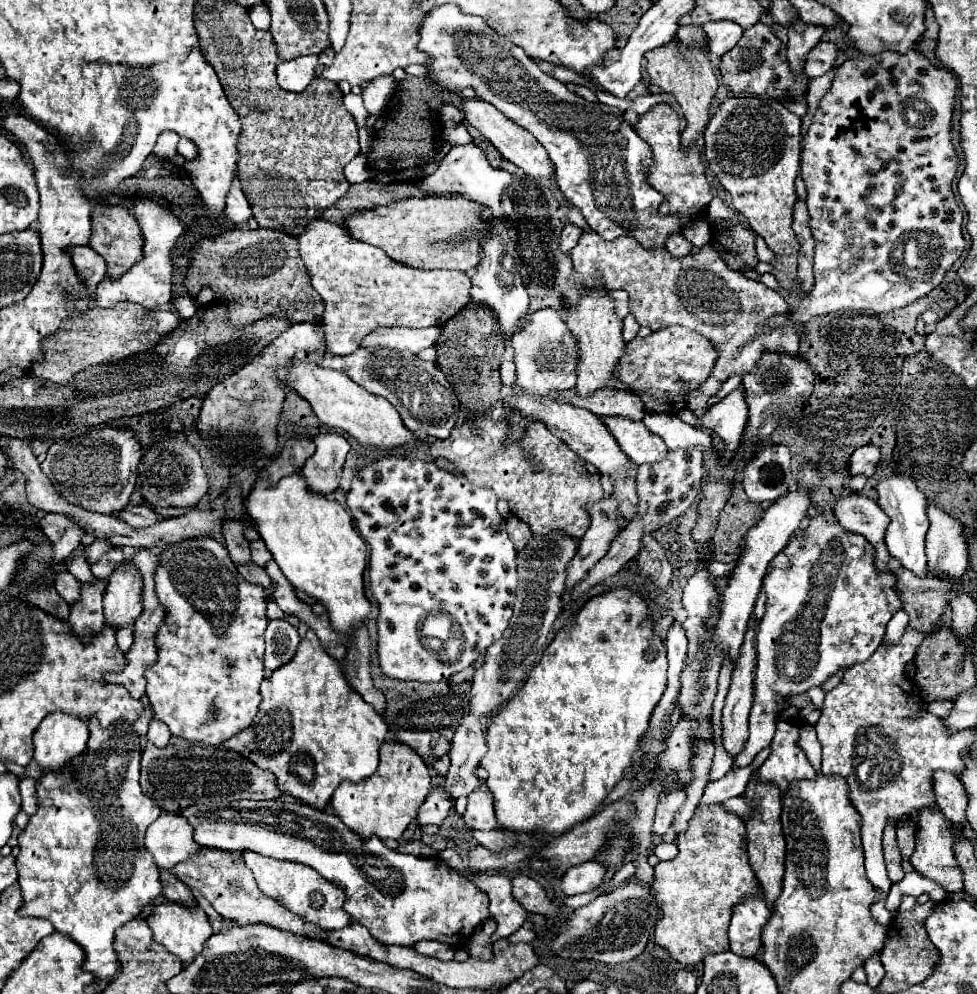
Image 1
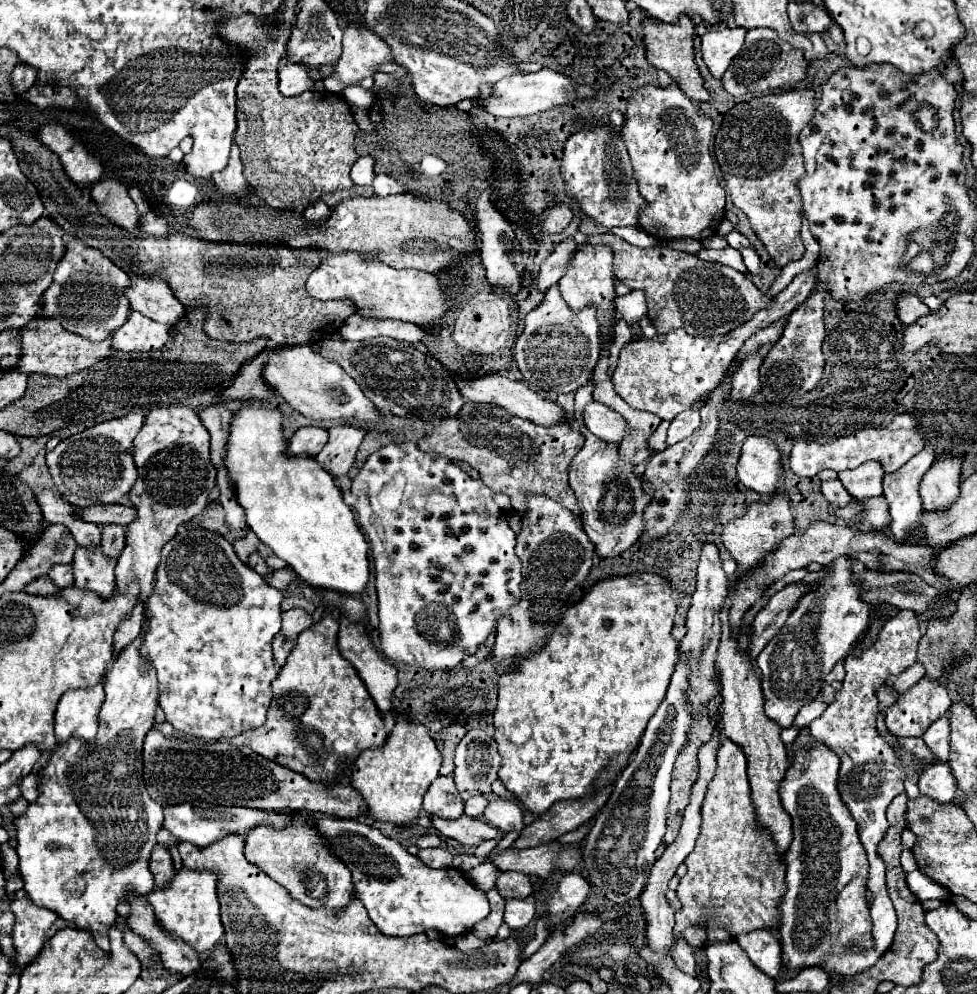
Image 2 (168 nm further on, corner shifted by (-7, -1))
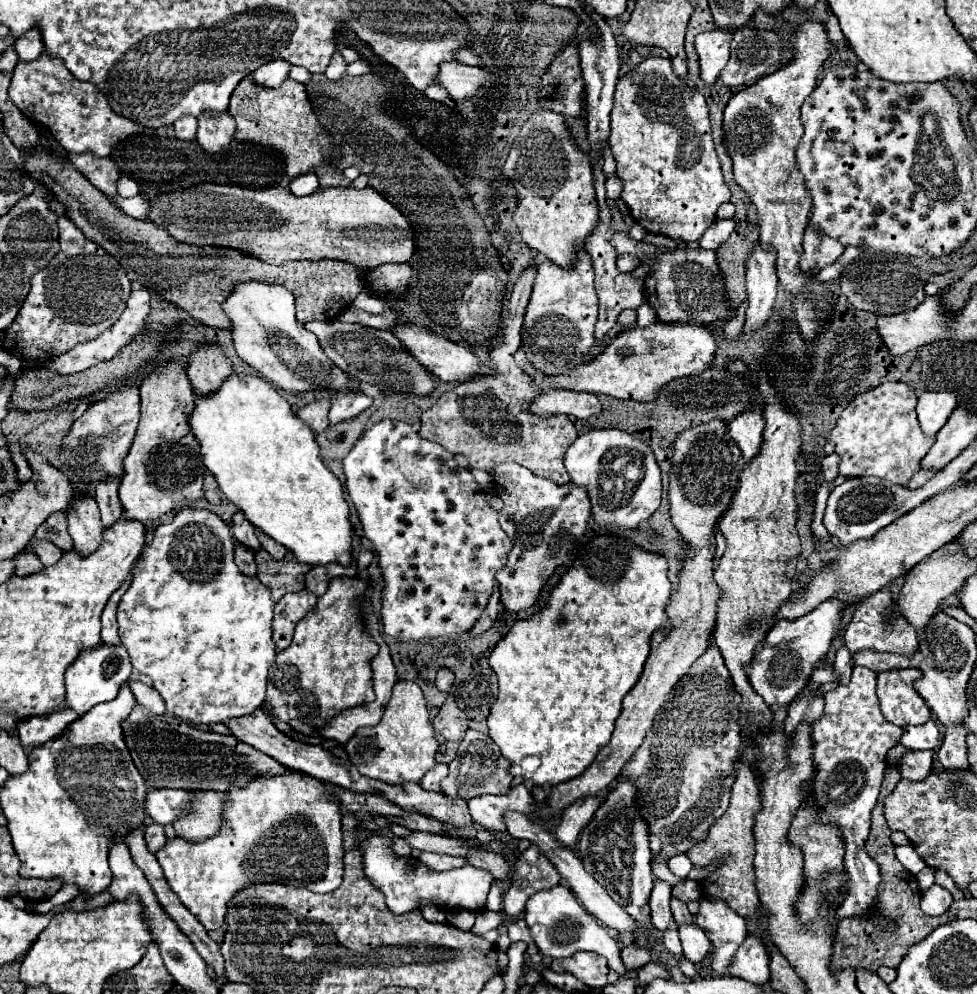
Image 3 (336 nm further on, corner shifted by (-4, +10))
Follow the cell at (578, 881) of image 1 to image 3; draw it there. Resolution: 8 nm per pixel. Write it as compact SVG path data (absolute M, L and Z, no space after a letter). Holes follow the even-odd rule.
M558 884L558 886L552 886L548 890L536 892L526 902L524 920L528 922L532 938L534 938L536 946L540 948L542 954L552 956L552 958L566 958L566 956L572 956L578 950L598 952L598 954L602 954L608 960L608 966L612 970L616 970L622 976L630 974L630 970L624 968L624 964L620 960L618 944L610 938L610 934L590 914L584 912L584 908L580 906L580 902L576 900L574 892L568 886Z

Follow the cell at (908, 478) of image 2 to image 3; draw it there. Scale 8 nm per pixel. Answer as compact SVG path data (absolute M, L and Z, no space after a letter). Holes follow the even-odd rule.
M924 392L918 398L918 422L926 436L938 434L952 410L956 408L956 396L952 392Z

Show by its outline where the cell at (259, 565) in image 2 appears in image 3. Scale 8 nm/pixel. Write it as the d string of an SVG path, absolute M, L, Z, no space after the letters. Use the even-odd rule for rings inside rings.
M236 512L234 518L232 518L232 534L234 534L244 546L248 546L250 550L260 550L260 548L262 548L260 542L258 542L258 538L256 538L256 534L254 534L254 526L244 518L242 512Z

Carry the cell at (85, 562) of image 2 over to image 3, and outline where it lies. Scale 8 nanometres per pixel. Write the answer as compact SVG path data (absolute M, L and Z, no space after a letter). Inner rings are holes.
M88 492L86 498L72 504L68 510L68 534L74 540L74 548L80 556L88 556L96 552L102 544L104 524L100 520L100 512L94 496Z

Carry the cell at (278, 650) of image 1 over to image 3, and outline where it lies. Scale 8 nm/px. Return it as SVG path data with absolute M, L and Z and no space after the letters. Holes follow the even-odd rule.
M308 590L302 592L290 592L284 594L282 600L276 604L274 608L274 642L276 642L276 650L284 650L290 646L292 642L292 634L294 634L294 626L300 618L306 616L306 612L310 612L316 606L316 596Z

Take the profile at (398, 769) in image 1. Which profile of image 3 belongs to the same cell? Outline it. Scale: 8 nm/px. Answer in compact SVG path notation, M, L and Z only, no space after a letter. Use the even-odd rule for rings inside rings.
M410 680L398 682L382 720L372 728L358 728L356 734L346 742L346 750L350 754L350 762L368 778L376 778L392 786L420 782L426 770L436 766L434 756L438 750L438 740L434 738L434 728L430 724L420 686Z

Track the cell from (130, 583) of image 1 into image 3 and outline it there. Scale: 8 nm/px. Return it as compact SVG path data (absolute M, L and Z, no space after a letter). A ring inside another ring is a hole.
M174 364L172 368L158 368L154 374L150 374L148 378L144 378L142 386L140 386L140 422L138 422L138 430L134 436L134 442L130 446L130 452L124 460L124 478L120 482L120 502L124 506L124 518L126 520L136 520L140 524L144 524L144 528L148 532L154 532L160 524L160 520L170 514L176 508L184 508L184 506L194 506L200 498L202 498L202 482L206 476L206 466L204 466L204 458L200 454L200 442L196 440L196 436L190 430L190 412L194 410L194 392L192 386L188 384L186 372Z

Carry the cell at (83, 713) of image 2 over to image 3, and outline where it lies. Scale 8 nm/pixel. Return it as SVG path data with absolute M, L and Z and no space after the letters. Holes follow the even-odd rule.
M100 644L94 650L84 650L78 660L66 670L66 700L64 706L72 708L80 716L88 712L94 704L108 702L116 698L116 692L124 680L130 680L132 666L128 652L122 646L106 646Z

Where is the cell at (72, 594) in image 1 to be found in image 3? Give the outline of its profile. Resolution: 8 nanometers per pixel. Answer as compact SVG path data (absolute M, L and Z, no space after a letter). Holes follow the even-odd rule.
M32 538L32 540L30 540L30 544L34 546L34 554L40 558L40 562L42 562L44 566L58 564L58 560L60 560L60 556L62 556L62 550L60 550L60 548L56 548L52 542Z

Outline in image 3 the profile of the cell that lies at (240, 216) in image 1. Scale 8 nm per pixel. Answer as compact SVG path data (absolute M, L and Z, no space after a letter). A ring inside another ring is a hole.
M206 112L204 116L198 118L196 140L204 148L204 152L218 154L230 146L234 132L236 132L236 124L234 124L232 116L228 116L228 112L222 112L222 116L218 116L218 118Z

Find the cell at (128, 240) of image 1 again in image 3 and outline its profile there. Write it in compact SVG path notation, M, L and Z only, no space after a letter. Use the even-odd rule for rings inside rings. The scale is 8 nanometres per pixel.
M90 152L86 154L72 154L70 162L108 198L116 196L116 182L120 172L110 158L96 158Z

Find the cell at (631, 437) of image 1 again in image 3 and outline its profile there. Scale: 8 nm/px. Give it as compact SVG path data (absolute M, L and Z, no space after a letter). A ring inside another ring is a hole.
M554 390L550 394L540 394L534 400L532 410L538 412L540 416L568 414L578 420L586 420L602 414L602 406L596 394L574 392L574 390Z

